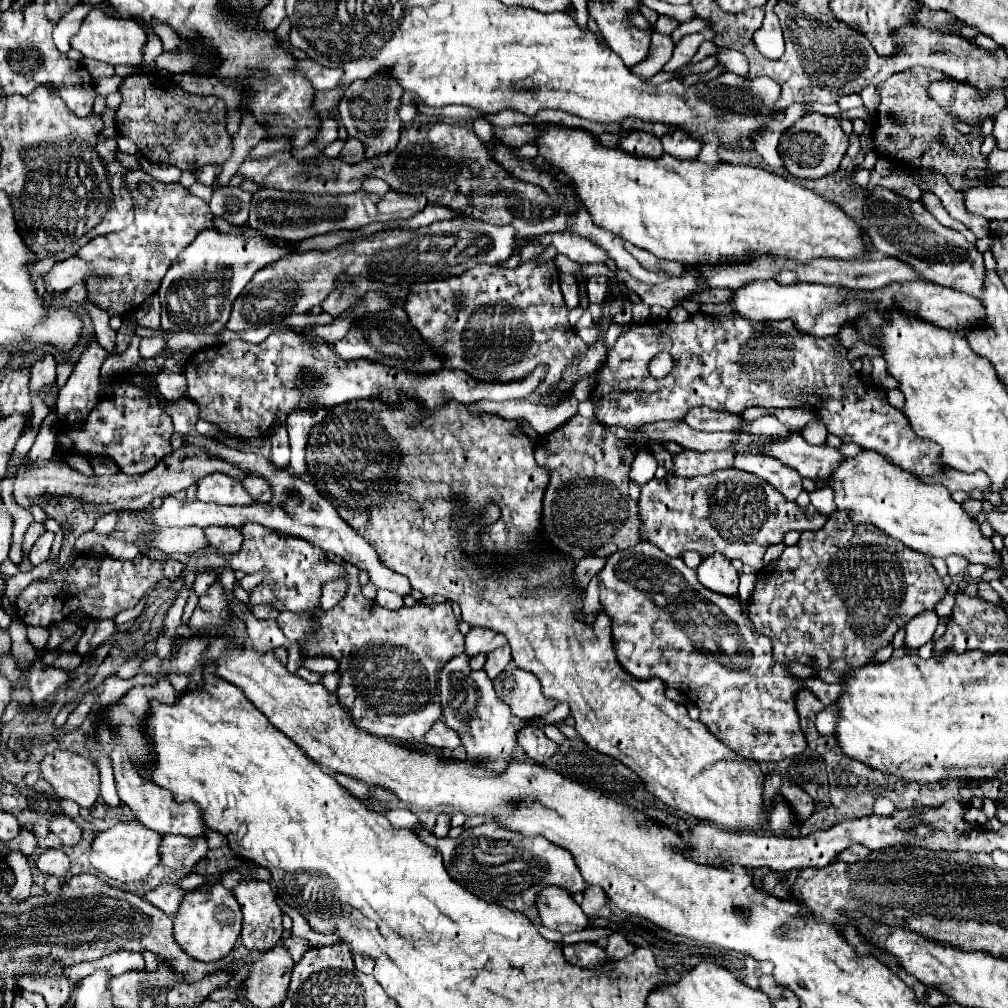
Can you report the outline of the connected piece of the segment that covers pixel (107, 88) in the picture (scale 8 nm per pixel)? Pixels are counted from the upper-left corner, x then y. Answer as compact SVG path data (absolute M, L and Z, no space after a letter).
M114 75L113 77L114 78L100 78L95 82L93 87L97 95L105 96L118 90L124 77L117 75Z

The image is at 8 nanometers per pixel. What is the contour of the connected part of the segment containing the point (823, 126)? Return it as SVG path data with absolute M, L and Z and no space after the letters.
M813 112L813 114L805 114L783 134L779 142L779 154L791 176L823 178L827 174L833 174L839 168L847 152L847 146L849 146L849 138L841 130L841 122L833 116L823 116L823 114Z

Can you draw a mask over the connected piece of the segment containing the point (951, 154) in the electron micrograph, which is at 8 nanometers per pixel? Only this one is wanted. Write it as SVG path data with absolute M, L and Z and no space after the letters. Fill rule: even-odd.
M911 68L893 74L889 80L881 82L881 86L877 86L881 104L875 116L871 150L877 156L887 156L895 166L907 170L907 174L911 176L917 176L921 170L933 170L945 176L955 190L967 190L973 186L993 186L991 178L995 176L995 172L989 170L987 158L981 154L981 126L985 120L973 124L971 134L961 134L957 128L953 128L957 124L957 118L943 112L945 108L929 96L929 86L935 80L949 80L949 76L937 70ZM971 168L981 170L985 176L967 176L967 170Z

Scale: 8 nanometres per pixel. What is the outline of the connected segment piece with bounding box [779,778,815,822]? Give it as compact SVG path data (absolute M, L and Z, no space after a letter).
M783 778L783 784L779 788L779 794L793 806L793 810L799 816L801 822L805 818L809 818L809 814L815 810L813 798L803 788L799 788L797 784L793 784L789 778Z

